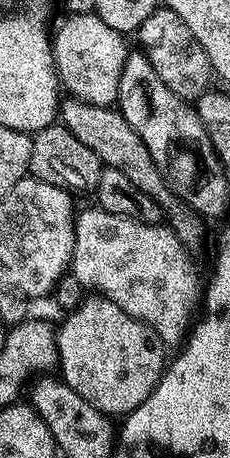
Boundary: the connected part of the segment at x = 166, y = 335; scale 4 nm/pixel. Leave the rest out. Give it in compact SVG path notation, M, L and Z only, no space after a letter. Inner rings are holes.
M92 206L76 215L69 272L84 290L94 290L121 306L125 314L149 325L164 346L179 346L189 335L195 307L201 304L201 280L199 284L191 256L170 227L146 224Z

